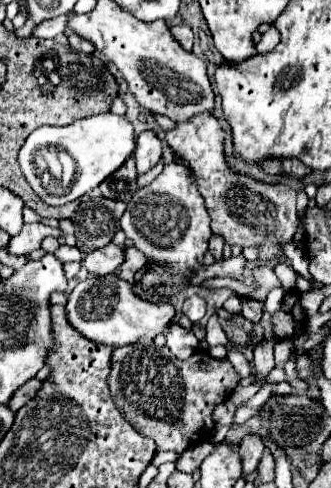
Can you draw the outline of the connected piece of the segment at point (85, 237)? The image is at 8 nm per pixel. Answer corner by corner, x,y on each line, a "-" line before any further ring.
84,198
74,212
74,226
76,226
76,246
86,254
96,248
106,246
112,236
120,230
118,222
124,214
126,204
110,198

